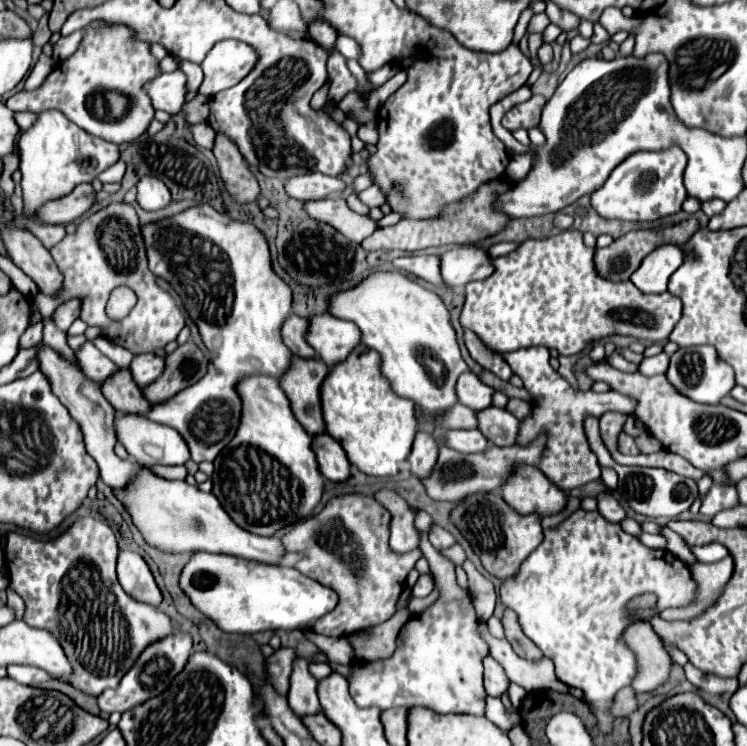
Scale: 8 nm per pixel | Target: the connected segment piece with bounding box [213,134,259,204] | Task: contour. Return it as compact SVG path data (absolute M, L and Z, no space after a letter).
M217 134L213 154L217 158L219 176L229 196L239 204L255 202L259 196L259 184L247 168L247 164L243 162L243 156L237 152L237 148L233 148L233 144L225 140L225 136Z

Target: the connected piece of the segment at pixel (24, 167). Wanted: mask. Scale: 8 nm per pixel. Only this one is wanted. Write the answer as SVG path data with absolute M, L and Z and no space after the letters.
M45 110L37 114L37 122L19 138L19 170L23 172L25 214L33 218L35 210L53 198L69 194L81 182L93 182L105 168L119 160L119 148L105 140L97 140L73 124L61 110Z

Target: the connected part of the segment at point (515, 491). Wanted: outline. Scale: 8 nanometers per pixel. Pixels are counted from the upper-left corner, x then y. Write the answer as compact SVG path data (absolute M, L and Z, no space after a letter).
M517 468L517 476L505 484L503 500L519 514L553 516L567 506L567 494L539 468Z

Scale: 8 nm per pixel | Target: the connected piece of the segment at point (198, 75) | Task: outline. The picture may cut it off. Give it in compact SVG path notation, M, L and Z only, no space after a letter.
M181 60L181 62L179 62L179 70L187 76L187 90L189 90L189 92L197 92L199 86L201 86L201 80L203 80L201 66L195 66L193 62Z

